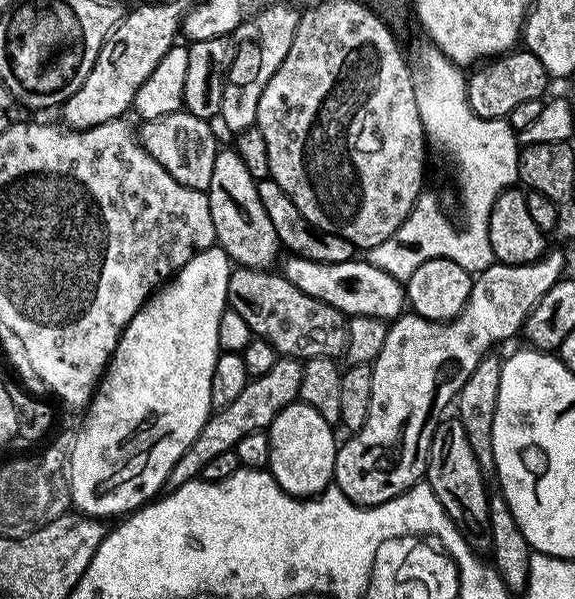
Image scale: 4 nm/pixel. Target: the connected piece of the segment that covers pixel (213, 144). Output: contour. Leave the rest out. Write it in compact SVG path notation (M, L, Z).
M183 109L176 113L168 113L168 117L147 119L141 126L142 148L152 157L156 157L156 161L160 161L160 165L164 165L164 169L168 169L168 173L172 173L172 177L180 181L180 185L188 185L197 191L210 188L212 169L216 165L216 153L220 149L220 143L210 128L213 126L207 120Z

